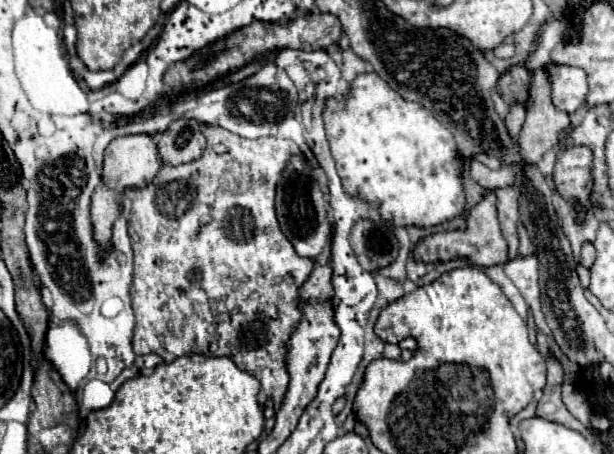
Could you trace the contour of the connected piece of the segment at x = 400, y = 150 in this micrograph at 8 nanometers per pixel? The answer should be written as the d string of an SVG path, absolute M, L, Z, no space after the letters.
M376 72L356 76L342 102L326 100L324 128L344 192L378 202L380 216L392 226L438 226L464 212L462 156L452 132L422 104L404 100Z

